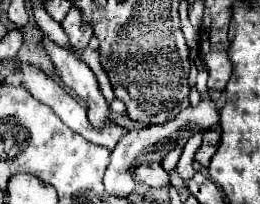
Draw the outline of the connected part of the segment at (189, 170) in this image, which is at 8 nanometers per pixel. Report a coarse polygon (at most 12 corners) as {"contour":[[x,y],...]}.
{"contour":[[193,135],[183,147],[177,173],[183,179],[195,173],[195,151],[203,135]]}

